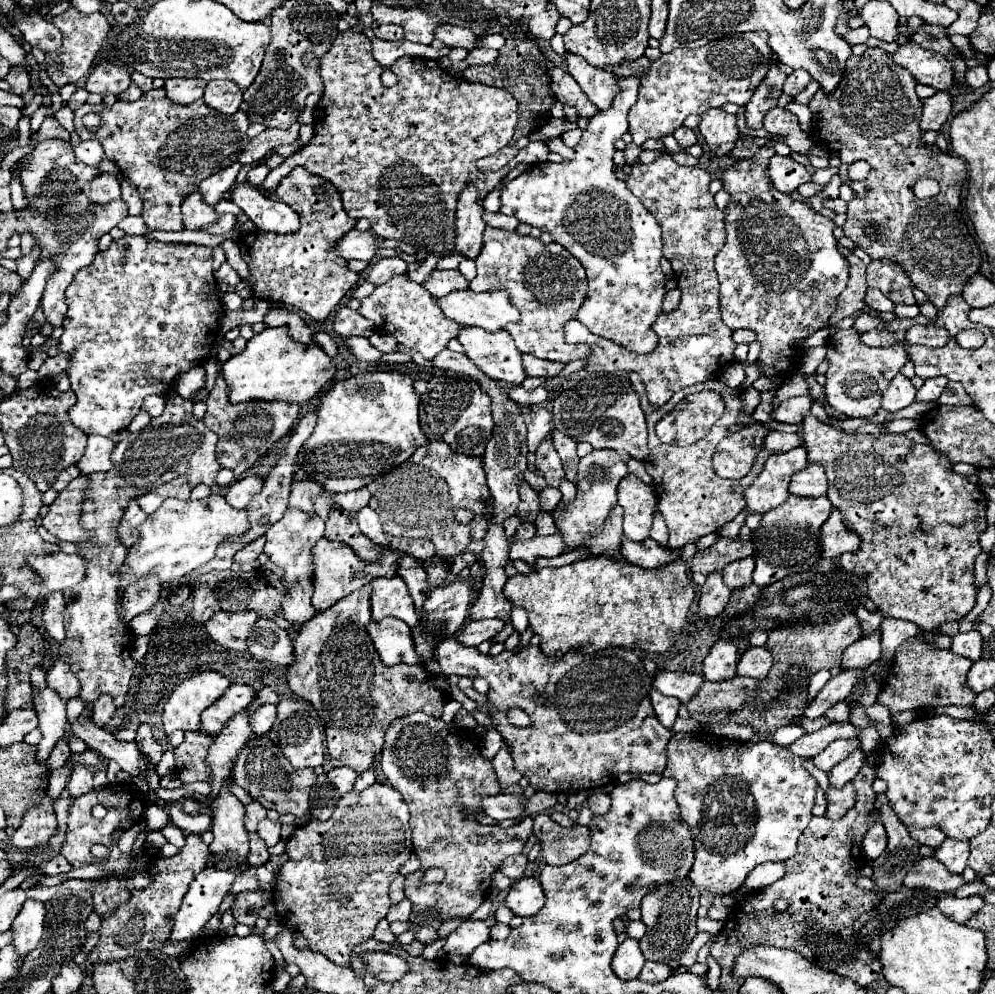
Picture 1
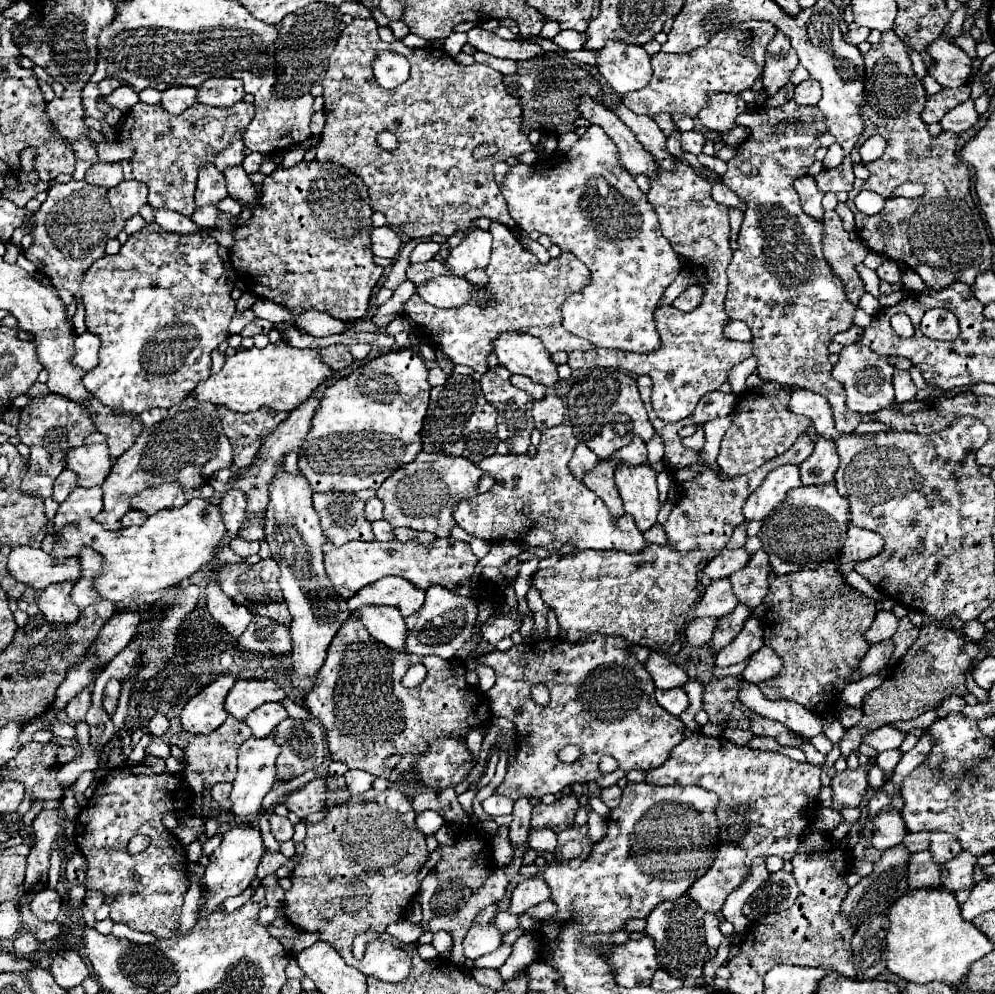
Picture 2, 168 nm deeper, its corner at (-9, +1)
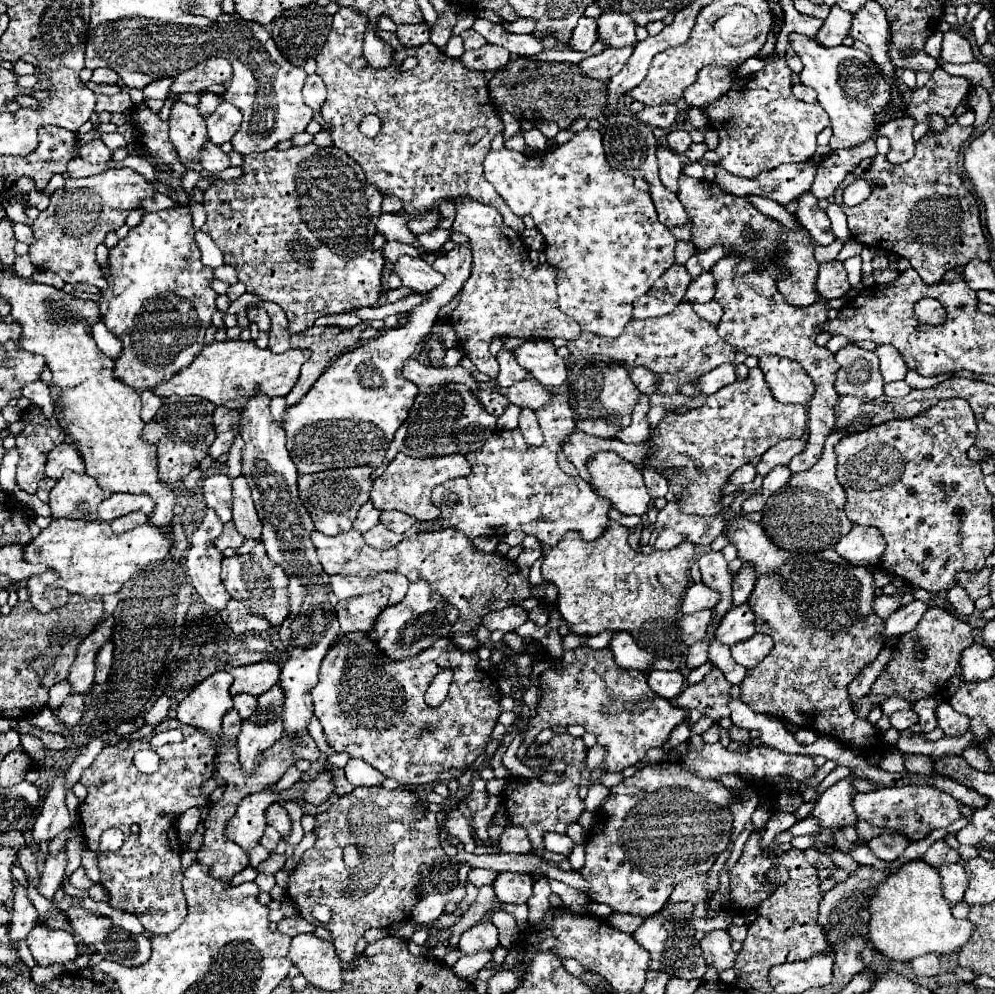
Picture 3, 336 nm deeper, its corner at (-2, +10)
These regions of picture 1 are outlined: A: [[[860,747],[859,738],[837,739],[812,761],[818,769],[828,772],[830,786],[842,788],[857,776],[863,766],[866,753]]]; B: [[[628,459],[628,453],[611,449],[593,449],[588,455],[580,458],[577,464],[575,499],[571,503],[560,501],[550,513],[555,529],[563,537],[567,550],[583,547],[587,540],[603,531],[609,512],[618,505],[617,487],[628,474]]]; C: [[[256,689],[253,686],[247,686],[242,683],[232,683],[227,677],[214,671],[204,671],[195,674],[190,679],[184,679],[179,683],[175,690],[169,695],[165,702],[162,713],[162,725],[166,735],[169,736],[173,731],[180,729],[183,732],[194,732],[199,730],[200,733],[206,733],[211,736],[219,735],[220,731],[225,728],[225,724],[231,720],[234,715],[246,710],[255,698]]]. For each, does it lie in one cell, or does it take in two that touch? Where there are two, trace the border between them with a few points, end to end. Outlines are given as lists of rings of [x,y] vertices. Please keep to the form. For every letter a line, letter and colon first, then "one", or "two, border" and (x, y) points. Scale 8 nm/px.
A: two, border (859, 747), (857, 746), (828, 772)
B: one
C: two, border (232, 683), (199, 716), (200, 724), (198, 729)

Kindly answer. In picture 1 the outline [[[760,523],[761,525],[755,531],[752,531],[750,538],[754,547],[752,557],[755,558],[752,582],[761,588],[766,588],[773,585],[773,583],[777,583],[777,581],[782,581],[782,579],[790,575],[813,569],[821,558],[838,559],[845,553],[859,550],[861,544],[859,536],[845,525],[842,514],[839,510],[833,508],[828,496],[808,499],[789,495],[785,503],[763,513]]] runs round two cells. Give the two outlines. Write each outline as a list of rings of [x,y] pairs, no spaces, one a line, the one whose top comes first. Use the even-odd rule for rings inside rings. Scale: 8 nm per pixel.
[[[789,495],[787,501],[762,514],[761,525],[751,533],[755,558],[752,582],[766,588],[785,577],[813,569],[821,560],[820,530],[833,509],[828,496],[808,499]]]
[[[836,508],[820,530],[821,558],[838,559],[848,552],[859,550],[861,540],[843,522],[842,514]]]

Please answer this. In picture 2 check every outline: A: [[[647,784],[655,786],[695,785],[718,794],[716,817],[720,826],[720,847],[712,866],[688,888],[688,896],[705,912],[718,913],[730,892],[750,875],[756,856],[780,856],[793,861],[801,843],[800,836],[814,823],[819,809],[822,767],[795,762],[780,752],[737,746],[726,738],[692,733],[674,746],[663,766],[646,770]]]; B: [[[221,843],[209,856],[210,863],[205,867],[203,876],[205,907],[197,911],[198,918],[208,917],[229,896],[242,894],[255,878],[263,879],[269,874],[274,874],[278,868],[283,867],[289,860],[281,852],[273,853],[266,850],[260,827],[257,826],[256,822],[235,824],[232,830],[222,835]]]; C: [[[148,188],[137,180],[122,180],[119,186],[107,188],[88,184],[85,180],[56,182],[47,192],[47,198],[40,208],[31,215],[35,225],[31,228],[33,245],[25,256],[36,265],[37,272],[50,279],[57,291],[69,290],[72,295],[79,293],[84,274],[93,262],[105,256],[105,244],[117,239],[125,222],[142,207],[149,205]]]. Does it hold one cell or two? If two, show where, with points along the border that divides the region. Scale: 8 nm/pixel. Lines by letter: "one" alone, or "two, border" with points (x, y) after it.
A: one
B: two, border (267, 851), (259, 860), (256, 869), (257, 876)
C: one

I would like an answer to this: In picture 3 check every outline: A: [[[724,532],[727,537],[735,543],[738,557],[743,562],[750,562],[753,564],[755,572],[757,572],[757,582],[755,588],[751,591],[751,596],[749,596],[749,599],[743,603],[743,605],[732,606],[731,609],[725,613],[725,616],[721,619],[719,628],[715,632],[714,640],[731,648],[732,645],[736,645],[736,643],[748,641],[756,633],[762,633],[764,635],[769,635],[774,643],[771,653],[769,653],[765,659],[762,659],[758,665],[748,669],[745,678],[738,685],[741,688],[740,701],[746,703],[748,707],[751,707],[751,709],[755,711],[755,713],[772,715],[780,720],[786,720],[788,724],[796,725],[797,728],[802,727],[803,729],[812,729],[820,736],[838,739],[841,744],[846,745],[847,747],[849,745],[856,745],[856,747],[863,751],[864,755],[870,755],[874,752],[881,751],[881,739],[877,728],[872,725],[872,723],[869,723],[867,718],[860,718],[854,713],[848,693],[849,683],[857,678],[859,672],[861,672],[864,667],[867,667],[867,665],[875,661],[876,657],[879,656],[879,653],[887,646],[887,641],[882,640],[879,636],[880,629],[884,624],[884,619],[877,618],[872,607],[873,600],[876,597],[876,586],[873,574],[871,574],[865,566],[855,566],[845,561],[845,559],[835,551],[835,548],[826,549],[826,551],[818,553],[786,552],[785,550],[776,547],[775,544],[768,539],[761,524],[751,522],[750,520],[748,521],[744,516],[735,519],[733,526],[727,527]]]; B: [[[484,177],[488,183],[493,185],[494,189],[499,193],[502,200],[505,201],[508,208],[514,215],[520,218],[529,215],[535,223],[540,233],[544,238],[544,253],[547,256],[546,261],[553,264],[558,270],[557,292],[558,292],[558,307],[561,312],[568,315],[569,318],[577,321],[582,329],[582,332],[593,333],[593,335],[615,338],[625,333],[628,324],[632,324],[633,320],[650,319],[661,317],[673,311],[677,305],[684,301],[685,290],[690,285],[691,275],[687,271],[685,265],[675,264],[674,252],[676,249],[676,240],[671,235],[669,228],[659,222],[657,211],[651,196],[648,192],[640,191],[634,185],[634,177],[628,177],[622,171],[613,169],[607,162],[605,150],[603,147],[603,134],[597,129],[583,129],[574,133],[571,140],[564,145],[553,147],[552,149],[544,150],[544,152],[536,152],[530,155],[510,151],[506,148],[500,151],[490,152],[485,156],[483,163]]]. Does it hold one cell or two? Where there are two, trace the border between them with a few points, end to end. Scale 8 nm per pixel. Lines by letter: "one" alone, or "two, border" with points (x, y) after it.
A: two, border (746, 602), (754, 615), (753, 624), (756, 632)
B: two, border (674, 264), (633, 302), (632, 317), (634, 319)

